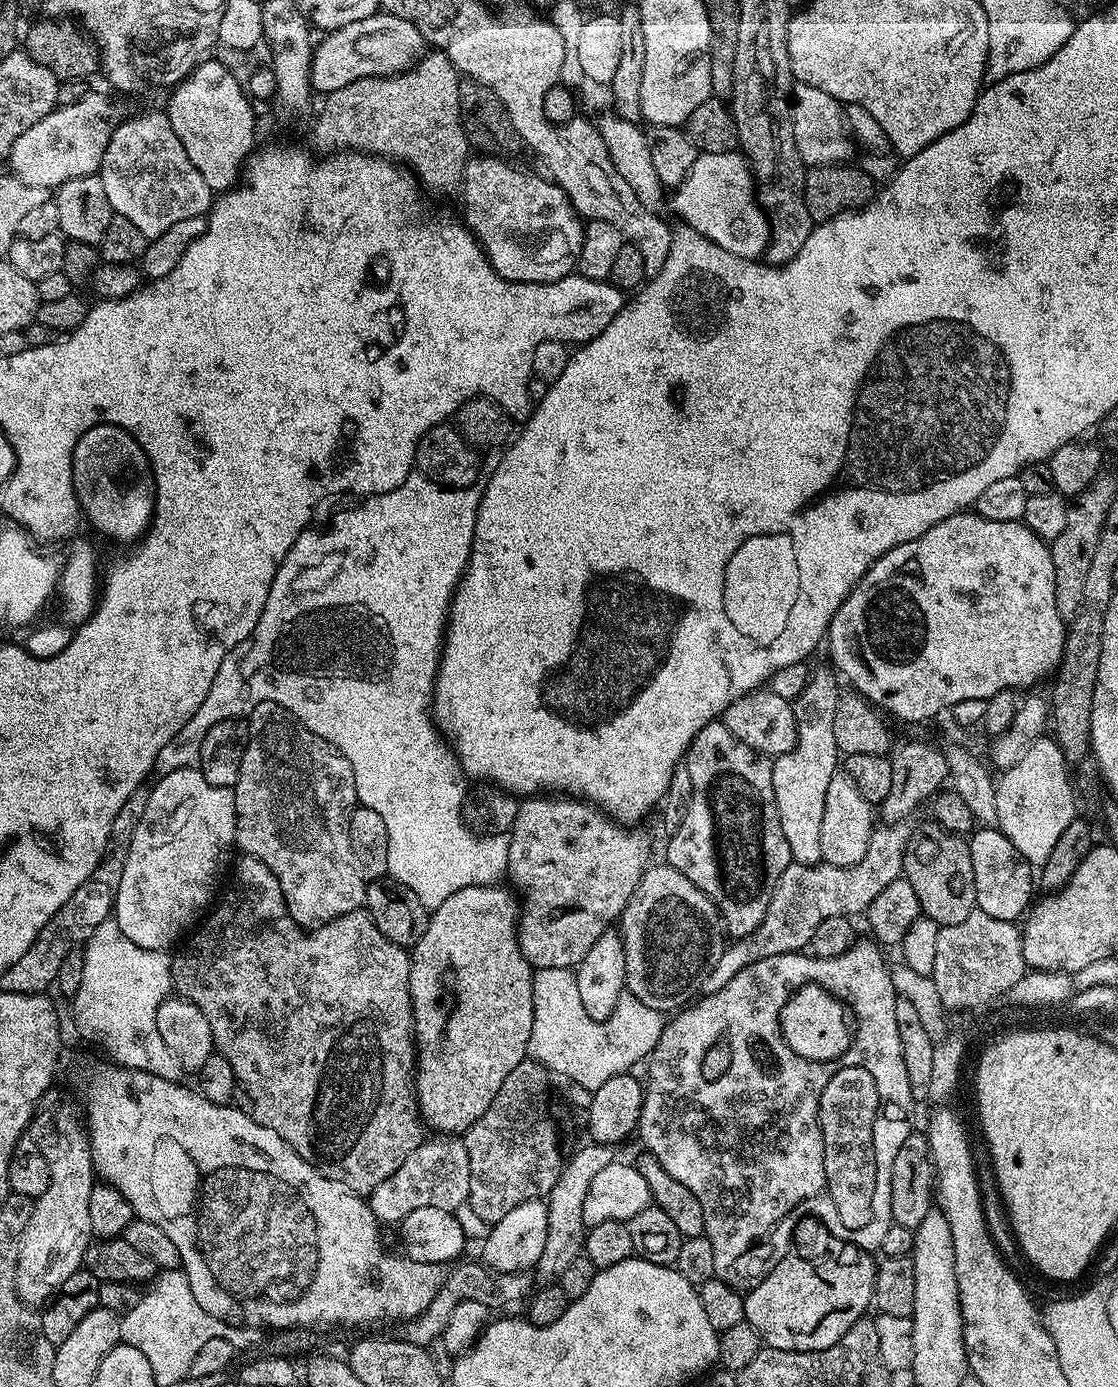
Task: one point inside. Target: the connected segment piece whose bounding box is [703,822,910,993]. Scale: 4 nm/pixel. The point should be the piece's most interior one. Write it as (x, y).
(806, 894)

